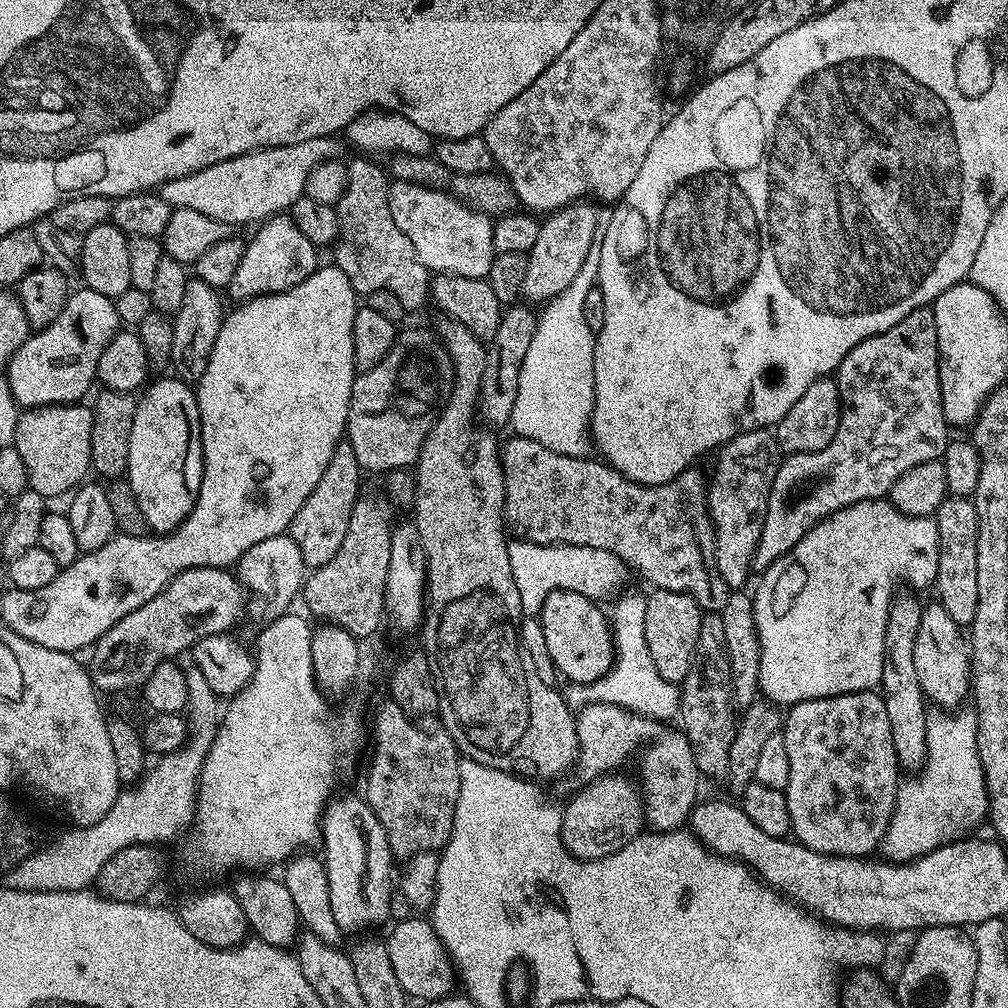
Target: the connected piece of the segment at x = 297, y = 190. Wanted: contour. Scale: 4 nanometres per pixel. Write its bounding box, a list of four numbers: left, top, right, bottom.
[158,136,345,226]

